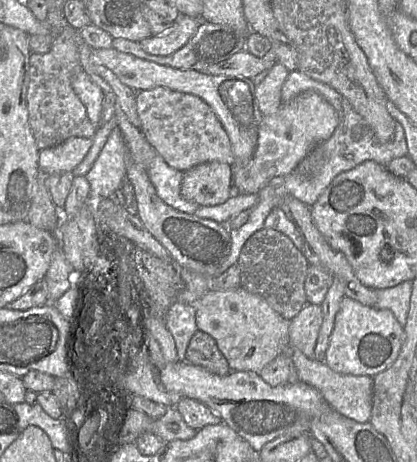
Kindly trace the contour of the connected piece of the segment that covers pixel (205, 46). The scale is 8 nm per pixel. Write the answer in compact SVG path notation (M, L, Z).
M200 22L196 32L189 41L168 56L156 56L146 53L139 43L124 38L113 38L112 47L119 52L131 54L140 59L154 62L159 65L170 66L176 69L187 69L199 71L208 65L221 62L228 59L235 53L245 49L247 36L235 29L222 24L214 24L210 22Z

